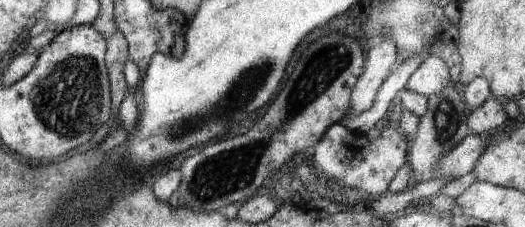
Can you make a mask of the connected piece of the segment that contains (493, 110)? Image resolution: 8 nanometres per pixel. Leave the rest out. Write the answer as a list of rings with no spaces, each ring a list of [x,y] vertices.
[[[492,96],[481,106],[471,109],[467,117],[467,124],[472,133],[476,136],[482,136],[486,135],[488,131],[500,127],[509,118],[502,106],[503,101]]]

